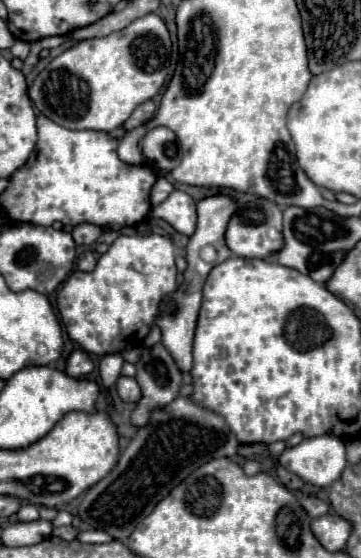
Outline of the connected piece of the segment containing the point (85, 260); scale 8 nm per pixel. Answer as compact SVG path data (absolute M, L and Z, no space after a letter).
M91 251L81 253L79 259L77 259L77 269L79 271L93 271L95 265L97 265L97 259L95 259L95 255Z

